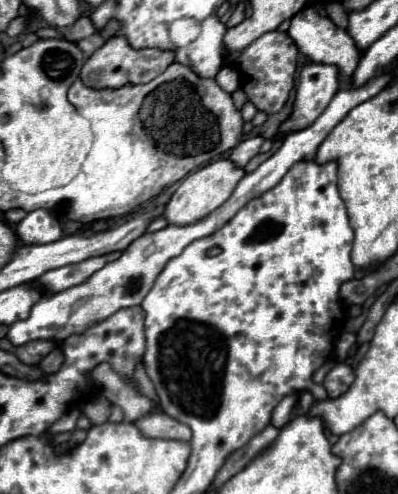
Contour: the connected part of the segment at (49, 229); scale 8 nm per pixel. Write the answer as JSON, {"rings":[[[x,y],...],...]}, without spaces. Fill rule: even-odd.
{"rings":[[[34,210],[16,226],[16,232],[24,244],[50,244],[62,238],[62,228],[48,210]]]}

